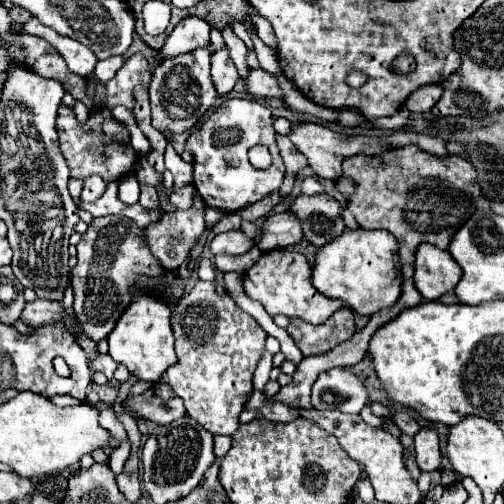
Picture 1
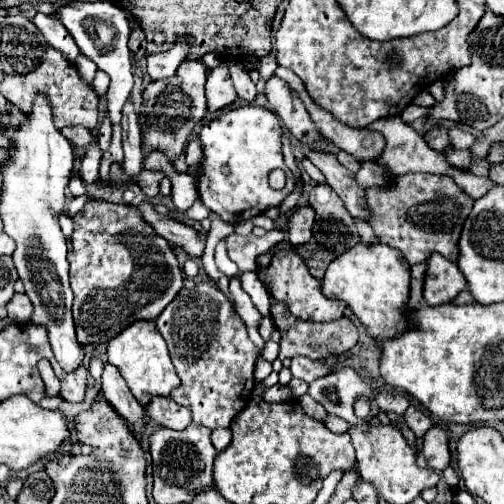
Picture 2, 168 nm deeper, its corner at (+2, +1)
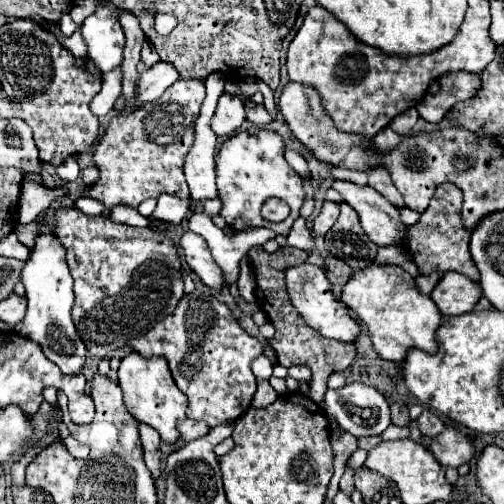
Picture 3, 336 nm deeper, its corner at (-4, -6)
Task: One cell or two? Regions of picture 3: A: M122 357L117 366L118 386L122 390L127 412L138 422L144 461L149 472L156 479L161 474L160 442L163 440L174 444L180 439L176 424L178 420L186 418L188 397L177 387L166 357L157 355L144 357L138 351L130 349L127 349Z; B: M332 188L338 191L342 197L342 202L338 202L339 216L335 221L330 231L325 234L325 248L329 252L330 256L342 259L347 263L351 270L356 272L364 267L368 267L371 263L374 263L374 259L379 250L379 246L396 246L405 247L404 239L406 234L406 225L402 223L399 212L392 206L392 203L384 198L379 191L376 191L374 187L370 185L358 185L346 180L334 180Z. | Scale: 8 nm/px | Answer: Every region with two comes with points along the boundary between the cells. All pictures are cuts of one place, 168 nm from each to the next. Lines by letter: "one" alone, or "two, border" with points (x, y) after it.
A: two, border (138, 422), (150, 425), (162, 439)
B: two, border (342, 202), (344, 201), (355, 212), (364, 233), (378, 246)

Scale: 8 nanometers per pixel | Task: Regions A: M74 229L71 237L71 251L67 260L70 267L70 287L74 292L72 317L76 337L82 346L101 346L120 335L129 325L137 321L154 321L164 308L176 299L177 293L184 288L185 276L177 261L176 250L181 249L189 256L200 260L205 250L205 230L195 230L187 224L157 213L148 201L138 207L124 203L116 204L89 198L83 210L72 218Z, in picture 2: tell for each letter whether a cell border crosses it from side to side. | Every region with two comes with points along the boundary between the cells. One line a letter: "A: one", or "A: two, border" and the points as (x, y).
A: two, border (138, 207), (137, 209), (141, 216), (152, 229), (168, 241), (175, 250)

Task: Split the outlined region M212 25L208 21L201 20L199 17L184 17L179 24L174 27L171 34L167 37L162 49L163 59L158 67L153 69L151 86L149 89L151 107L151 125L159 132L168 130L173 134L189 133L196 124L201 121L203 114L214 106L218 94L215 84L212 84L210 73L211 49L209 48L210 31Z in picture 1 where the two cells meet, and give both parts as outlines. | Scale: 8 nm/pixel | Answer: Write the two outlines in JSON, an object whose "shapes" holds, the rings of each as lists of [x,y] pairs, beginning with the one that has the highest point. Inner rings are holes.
{"shapes":[[[[184,17],[167,37],[162,49],[163,58],[176,57],[180,53],[188,53],[194,49],[210,45],[212,25],[199,17]]],[[[203,47],[194,49],[188,53],[180,53],[179,56],[163,58],[160,65],[153,69],[151,86],[149,89],[150,107],[151,107],[151,125],[159,132],[168,130],[173,134],[189,133],[192,128],[196,128],[196,124],[201,121],[203,114],[214,106],[218,94],[215,84],[212,84],[210,73],[211,49]]]]}

